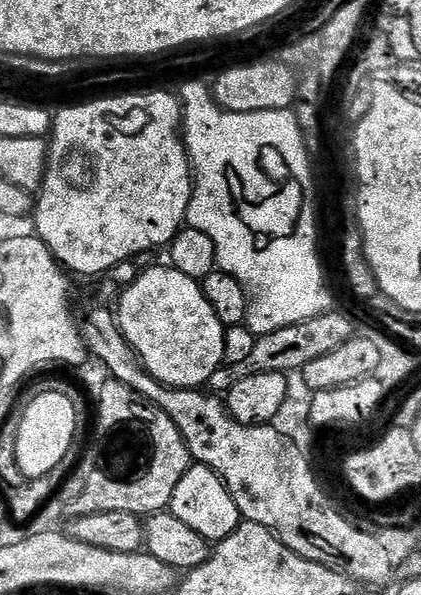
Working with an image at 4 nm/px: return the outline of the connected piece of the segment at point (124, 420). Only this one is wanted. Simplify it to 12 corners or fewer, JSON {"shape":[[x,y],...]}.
{"shape":[[99,388],[75,516],[170,505],[193,461],[161,408]]}

